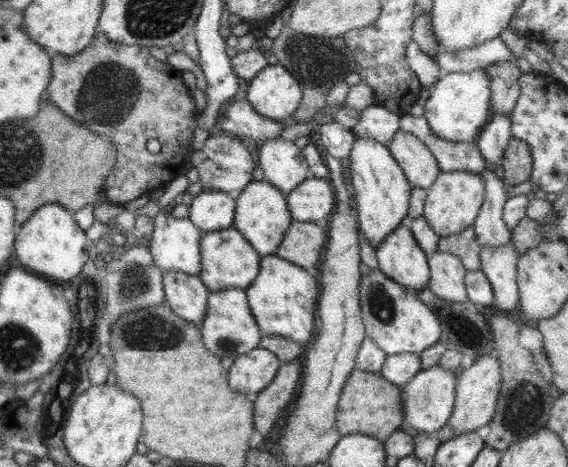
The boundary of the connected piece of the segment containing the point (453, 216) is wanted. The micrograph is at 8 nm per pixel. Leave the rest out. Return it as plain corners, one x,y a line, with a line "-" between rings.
468,171
440,172
434,184
426,191
423,218
441,237
446,237
473,225
486,194
486,184
481,174

